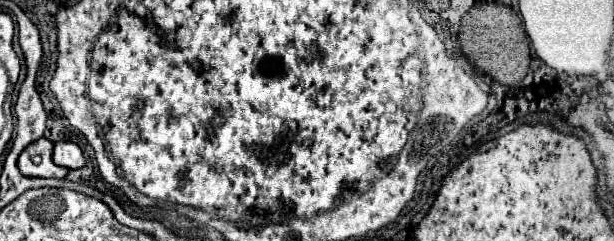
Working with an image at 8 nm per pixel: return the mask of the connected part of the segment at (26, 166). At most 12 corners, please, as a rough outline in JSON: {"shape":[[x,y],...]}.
{"shape":[[39,138],[17,160],[25,176],[65,178],[51,158],[53,142]]}

